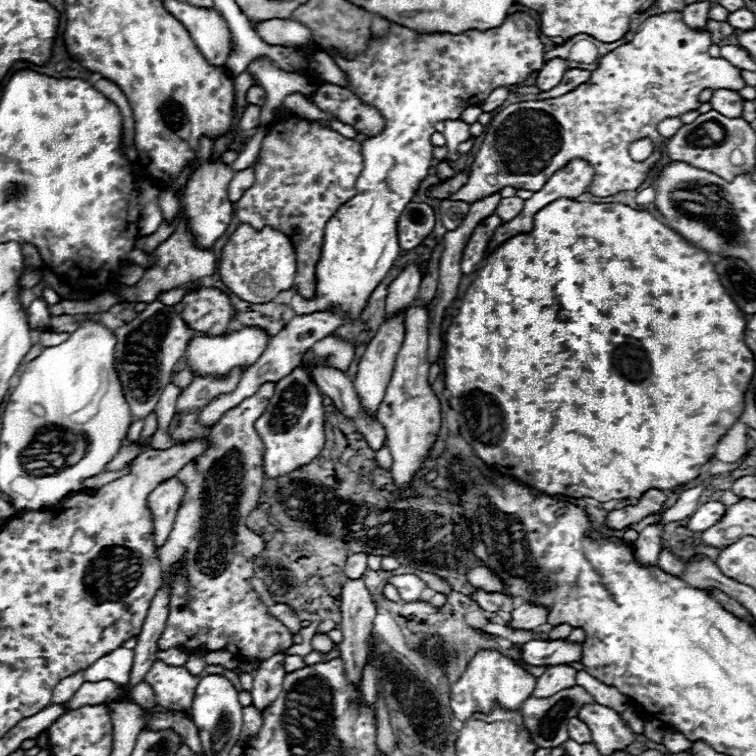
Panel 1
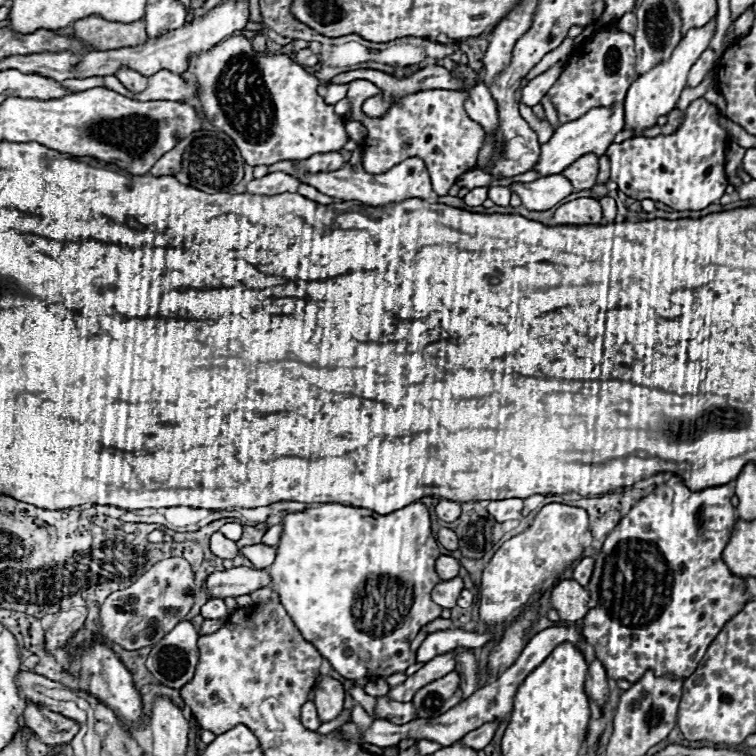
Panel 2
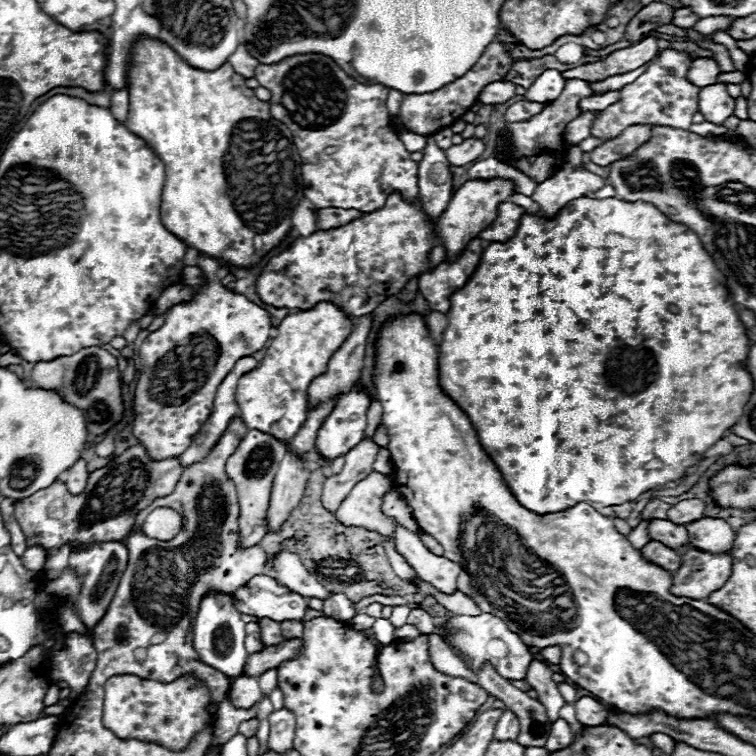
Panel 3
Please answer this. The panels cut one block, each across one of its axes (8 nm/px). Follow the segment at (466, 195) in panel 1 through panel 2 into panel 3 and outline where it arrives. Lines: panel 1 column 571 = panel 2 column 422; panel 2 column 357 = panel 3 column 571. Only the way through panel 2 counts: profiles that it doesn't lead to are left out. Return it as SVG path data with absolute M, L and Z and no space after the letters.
M566 80L566 86L562 90L562 94L544 106L544 110L524 122L516 122L508 126L508 136L512 142L512 152L510 152L510 162L522 170L524 174L528 174L530 178L536 178L538 182L546 180L550 176L550 172L556 170L556 166L562 162L564 156L564 144L562 144L562 134L564 128L570 120L574 120L576 116L580 116L578 110L578 100L580 98L588 98L592 96L592 90L588 88L588 82L584 80Z

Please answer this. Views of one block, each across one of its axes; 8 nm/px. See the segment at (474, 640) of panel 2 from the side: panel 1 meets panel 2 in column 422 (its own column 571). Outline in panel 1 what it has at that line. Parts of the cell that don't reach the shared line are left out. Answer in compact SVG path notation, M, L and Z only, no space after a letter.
M532 640L522 648L522 660L532 666L572 664L582 658L582 642L570 640Z

